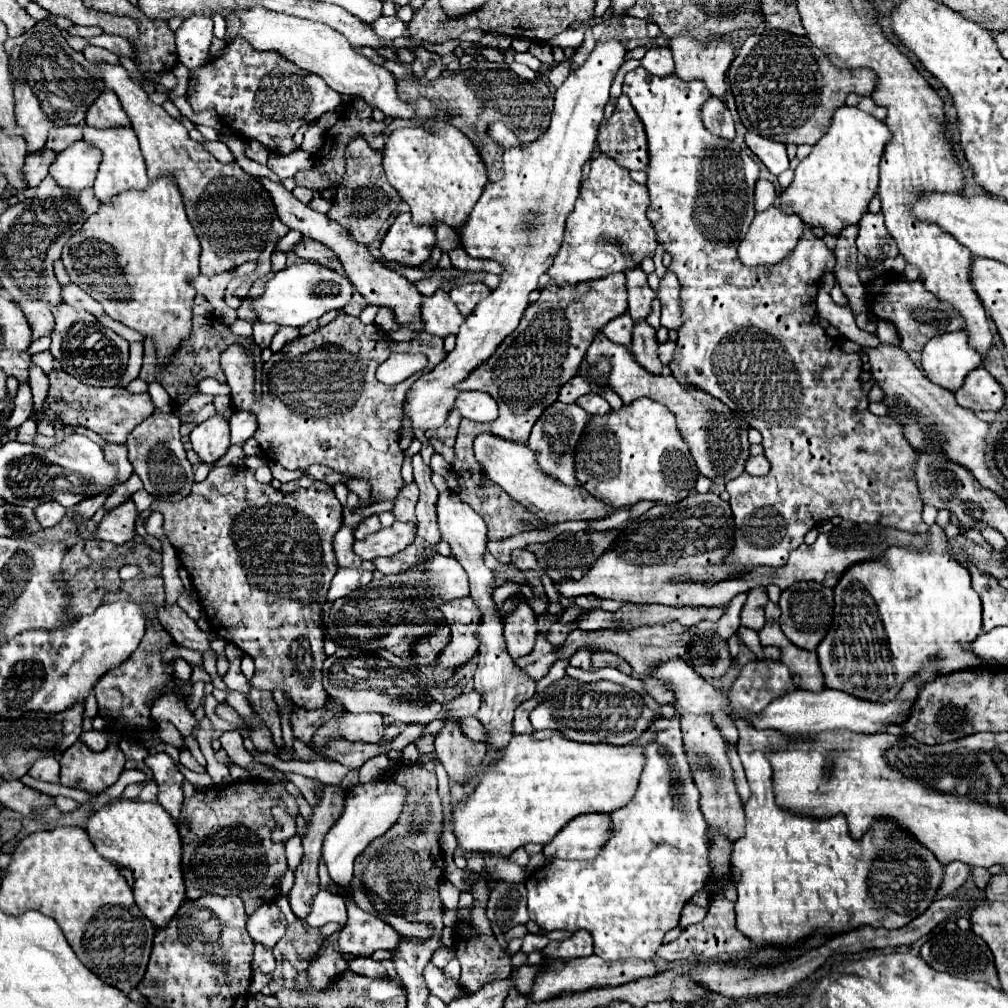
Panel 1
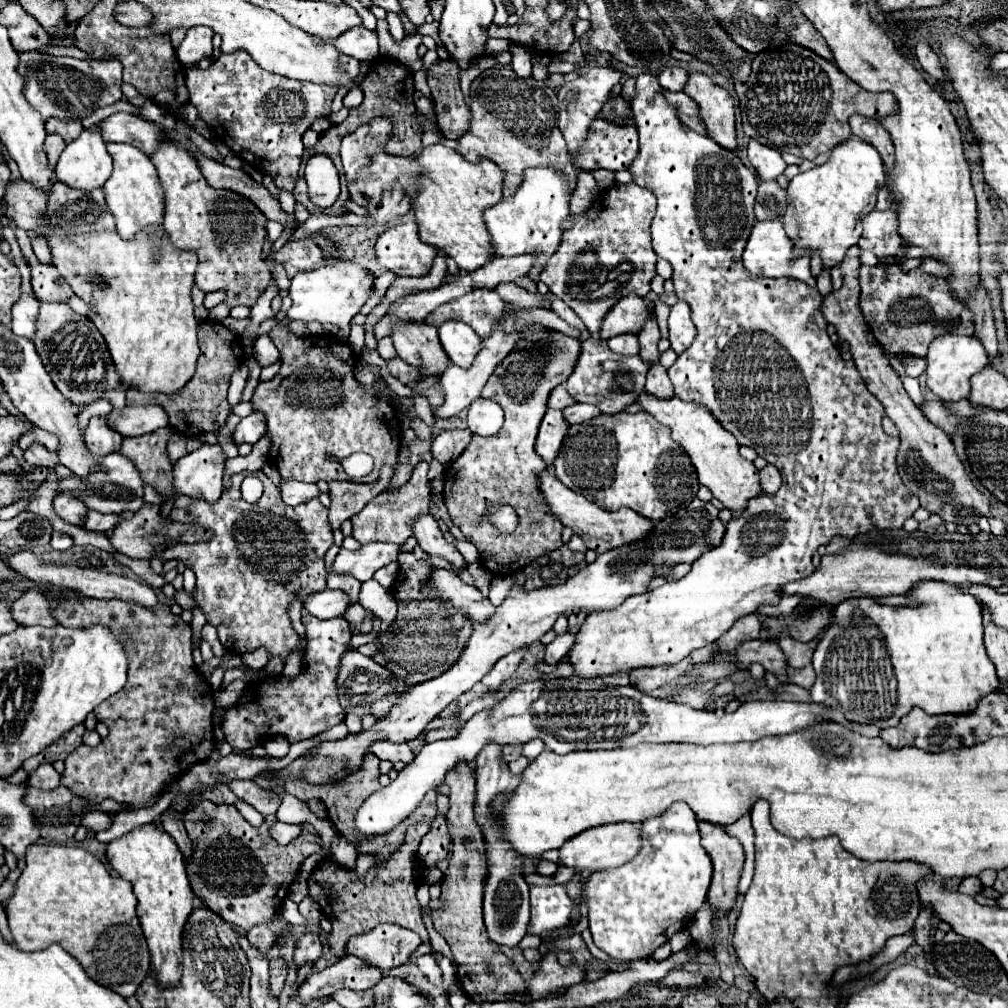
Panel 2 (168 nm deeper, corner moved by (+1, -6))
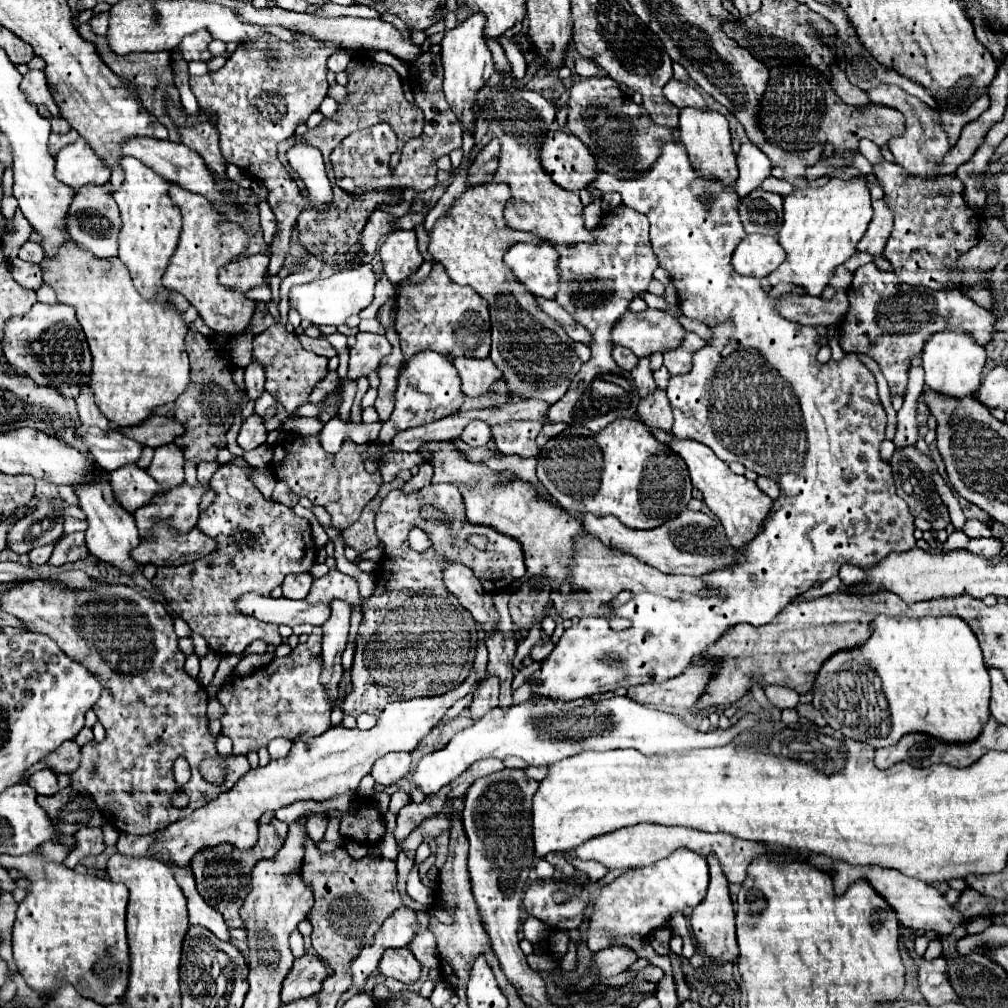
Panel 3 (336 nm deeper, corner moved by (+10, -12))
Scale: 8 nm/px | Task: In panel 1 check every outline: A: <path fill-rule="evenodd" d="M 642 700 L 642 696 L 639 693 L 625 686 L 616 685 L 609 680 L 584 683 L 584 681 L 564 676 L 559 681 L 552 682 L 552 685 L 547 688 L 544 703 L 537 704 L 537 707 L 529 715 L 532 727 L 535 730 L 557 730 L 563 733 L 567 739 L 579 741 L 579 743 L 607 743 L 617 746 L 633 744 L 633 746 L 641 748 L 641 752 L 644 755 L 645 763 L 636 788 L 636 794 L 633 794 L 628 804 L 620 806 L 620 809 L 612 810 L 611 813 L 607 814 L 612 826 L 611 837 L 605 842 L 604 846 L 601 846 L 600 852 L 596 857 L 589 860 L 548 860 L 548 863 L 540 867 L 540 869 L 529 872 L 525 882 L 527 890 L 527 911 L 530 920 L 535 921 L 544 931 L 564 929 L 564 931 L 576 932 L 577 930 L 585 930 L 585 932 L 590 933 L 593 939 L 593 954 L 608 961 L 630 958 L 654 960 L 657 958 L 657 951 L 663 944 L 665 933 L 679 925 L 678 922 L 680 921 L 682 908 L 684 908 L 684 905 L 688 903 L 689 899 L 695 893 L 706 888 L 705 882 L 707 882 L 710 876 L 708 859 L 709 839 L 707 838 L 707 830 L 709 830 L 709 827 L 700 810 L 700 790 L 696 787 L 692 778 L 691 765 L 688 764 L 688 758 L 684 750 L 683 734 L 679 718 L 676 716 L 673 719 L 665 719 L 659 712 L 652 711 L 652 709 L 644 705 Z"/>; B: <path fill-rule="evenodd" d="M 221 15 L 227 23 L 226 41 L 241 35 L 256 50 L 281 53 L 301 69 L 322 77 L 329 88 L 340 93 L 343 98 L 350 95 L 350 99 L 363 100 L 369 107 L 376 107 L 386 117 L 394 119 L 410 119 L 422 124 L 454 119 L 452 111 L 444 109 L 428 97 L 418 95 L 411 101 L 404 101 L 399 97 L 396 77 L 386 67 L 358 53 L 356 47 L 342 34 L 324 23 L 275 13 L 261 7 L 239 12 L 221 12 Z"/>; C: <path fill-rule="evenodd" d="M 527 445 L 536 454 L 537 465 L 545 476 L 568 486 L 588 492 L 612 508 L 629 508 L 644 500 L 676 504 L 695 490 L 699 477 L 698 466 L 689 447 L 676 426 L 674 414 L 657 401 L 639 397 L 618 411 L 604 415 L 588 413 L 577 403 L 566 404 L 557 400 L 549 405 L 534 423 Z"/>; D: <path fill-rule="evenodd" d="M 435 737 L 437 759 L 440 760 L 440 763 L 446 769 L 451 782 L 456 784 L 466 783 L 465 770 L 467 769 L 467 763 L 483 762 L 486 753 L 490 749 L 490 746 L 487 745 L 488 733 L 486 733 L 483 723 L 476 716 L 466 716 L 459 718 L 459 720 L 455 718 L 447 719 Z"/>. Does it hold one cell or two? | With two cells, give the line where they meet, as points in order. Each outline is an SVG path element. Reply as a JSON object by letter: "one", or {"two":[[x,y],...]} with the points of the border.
{"A":{"two":[[660,716],[656,716],[636,737],[633,743]]},"B":"one","C":{"two":[[593,416],[583,428],[578,444],[575,447],[574,455],[575,476],[585,491]]},"D":{"two":[[459,720],[460,727],[468,736],[473,740],[486,742]]}}

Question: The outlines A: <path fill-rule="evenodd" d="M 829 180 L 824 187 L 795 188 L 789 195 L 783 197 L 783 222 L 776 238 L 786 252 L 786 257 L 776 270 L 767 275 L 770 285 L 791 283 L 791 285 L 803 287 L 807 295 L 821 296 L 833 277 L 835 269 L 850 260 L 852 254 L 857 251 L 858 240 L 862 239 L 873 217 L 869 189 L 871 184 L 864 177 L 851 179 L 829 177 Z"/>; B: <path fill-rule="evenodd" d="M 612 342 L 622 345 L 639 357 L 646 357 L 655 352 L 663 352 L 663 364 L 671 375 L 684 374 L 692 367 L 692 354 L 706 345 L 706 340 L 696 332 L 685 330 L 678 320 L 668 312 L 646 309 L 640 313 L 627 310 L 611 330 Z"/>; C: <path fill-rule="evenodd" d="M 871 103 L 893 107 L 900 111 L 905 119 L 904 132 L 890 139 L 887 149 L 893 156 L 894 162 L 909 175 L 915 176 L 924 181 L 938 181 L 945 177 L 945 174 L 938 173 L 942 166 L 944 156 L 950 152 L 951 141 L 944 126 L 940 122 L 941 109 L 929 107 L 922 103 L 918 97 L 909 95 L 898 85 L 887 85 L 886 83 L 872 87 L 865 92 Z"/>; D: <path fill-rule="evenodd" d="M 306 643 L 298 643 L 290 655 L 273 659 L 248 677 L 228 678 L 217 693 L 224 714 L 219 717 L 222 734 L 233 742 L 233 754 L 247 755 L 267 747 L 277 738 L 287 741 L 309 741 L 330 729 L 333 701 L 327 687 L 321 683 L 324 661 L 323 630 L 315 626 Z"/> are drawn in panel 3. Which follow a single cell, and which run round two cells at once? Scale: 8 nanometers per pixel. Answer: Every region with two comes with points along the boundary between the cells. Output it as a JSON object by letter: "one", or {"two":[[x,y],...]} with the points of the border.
{"A":"one","B":{"two":[[685,330],[681,340],[673,348],[667,348],[663,352]]},"C":"one","D":"one"}

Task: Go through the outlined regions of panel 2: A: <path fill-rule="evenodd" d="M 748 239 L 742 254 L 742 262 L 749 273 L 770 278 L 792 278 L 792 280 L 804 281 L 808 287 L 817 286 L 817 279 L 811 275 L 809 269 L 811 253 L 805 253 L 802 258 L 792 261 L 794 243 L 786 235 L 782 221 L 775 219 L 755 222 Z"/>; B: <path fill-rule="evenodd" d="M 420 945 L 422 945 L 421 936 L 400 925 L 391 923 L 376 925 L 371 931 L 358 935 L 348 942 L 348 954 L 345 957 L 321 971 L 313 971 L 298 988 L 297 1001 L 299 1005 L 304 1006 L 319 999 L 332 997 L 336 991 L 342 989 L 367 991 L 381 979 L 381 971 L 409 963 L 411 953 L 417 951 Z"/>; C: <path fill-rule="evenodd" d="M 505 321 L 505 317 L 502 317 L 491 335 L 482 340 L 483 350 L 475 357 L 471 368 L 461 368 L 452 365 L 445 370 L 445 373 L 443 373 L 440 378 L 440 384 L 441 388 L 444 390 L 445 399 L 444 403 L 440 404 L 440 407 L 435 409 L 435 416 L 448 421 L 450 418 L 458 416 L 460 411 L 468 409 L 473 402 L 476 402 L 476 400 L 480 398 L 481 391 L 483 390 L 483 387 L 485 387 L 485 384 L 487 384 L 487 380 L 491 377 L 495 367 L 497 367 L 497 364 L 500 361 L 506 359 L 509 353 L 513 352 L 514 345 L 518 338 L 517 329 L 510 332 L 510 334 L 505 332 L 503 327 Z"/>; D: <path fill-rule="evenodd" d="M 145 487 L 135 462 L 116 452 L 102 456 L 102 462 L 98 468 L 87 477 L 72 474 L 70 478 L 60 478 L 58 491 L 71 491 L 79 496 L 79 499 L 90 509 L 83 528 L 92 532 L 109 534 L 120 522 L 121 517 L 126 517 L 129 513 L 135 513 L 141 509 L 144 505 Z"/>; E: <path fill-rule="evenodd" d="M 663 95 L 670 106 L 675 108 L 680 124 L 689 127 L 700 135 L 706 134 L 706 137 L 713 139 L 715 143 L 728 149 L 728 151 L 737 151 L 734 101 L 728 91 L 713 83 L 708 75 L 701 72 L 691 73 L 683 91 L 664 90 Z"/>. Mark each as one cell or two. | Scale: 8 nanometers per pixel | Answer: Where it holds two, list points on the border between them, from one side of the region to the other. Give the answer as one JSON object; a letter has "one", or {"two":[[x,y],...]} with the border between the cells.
{"A":"one","B":{"two":[[348,954],[354,954],[381,970]]},"C":"one","D":{"two":[[90,510],[93,509],[103,513],[114,512],[121,514],[126,511],[128,513]]},"E":{"two":[[683,90],[696,105],[700,123],[705,128],[706,133]]}}

